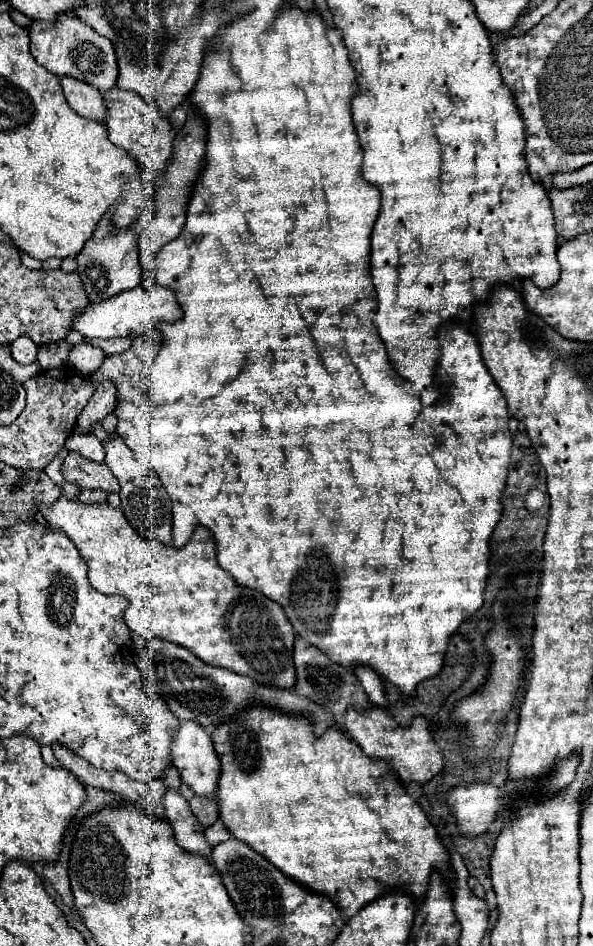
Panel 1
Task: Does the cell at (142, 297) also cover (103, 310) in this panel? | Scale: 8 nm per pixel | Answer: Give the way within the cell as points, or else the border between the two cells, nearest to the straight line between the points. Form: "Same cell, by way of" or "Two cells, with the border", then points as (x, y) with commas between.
Same cell, by way of (131, 309)

